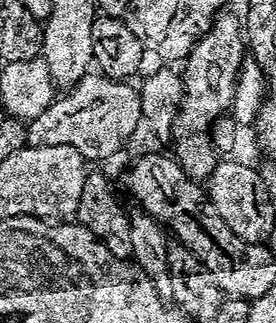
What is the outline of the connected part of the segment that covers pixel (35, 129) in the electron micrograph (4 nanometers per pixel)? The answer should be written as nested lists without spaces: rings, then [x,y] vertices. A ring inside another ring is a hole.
[[[96,71],[89,72],[74,91],[53,100],[42,115],[27,122],[28,145],[74,147],[88,163],[114,156],[131,139],[132,132],[142,125],[141,97],[135,88],[128,85],[131,84],[121,83]]]

